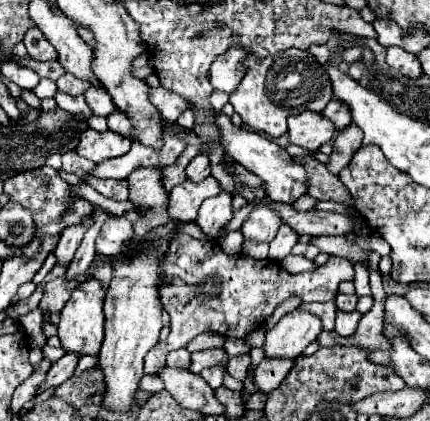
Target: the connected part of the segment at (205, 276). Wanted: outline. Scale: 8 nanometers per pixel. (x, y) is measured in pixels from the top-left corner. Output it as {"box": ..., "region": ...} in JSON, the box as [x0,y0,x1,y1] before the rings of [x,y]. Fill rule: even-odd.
{"box":[144,234,354,376],"region":[[[186,234],[176,236],[170,244],[170,252],[164,260],[164,272],[170,284],[160,288],[162,304],[170,314],[170,334],[164,342],[158,342],[144,360],[144,374],[158,376],[166,366],[166,356],[172,350],[186,348],[202,332],[214,332],[222,336],[244,338],[274,312],[274,308],[290,296],[298,296],[306,302],[328,302],[336,296],[340,282],[354,280],[354,268],[348,260],[328,258],[324,266],[298,276],[288,274],[280,262],[254,260],[248,254],[228,256],[216,242],[204,242]]]}

